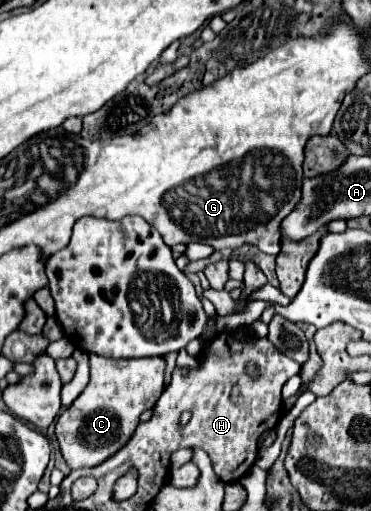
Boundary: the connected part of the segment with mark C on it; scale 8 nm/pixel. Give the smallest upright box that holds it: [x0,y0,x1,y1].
[56,354,164,470]

